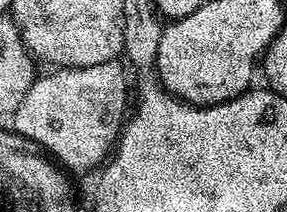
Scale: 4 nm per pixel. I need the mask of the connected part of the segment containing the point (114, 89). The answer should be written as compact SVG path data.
M119 60L94 62L92 66L59 68L51 72L55 74L47 74L44 78L43 75L36 77L35 83L29 88L29 92L25 92L21 104L16 109L19 135L27 142L35 142L44 151L52 150L56 154L54 157L68 171L91 170L99 161L102 163L112 153L125 122L123 109L127 106L127 78L123 75L121 63Z

